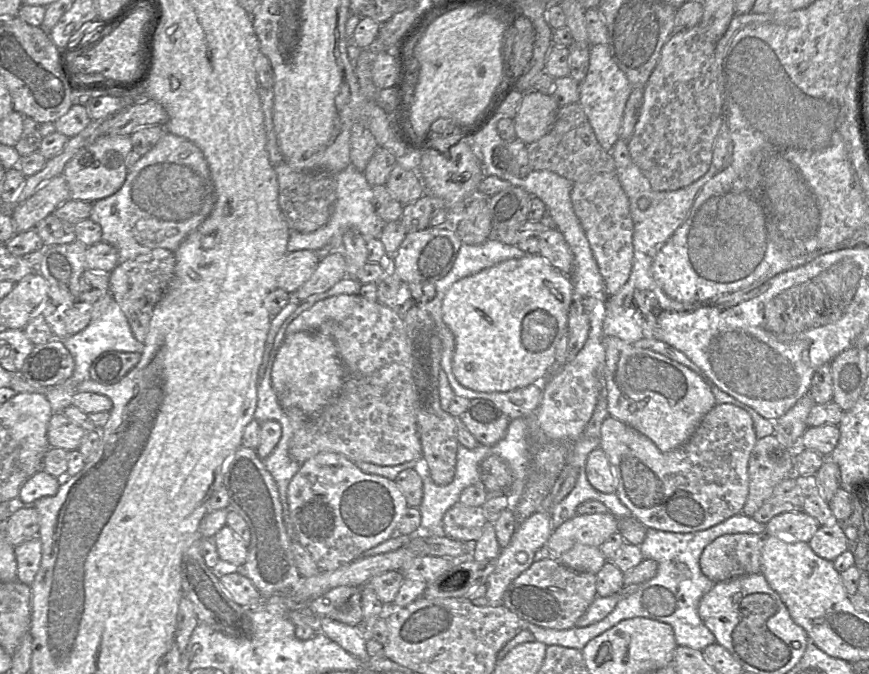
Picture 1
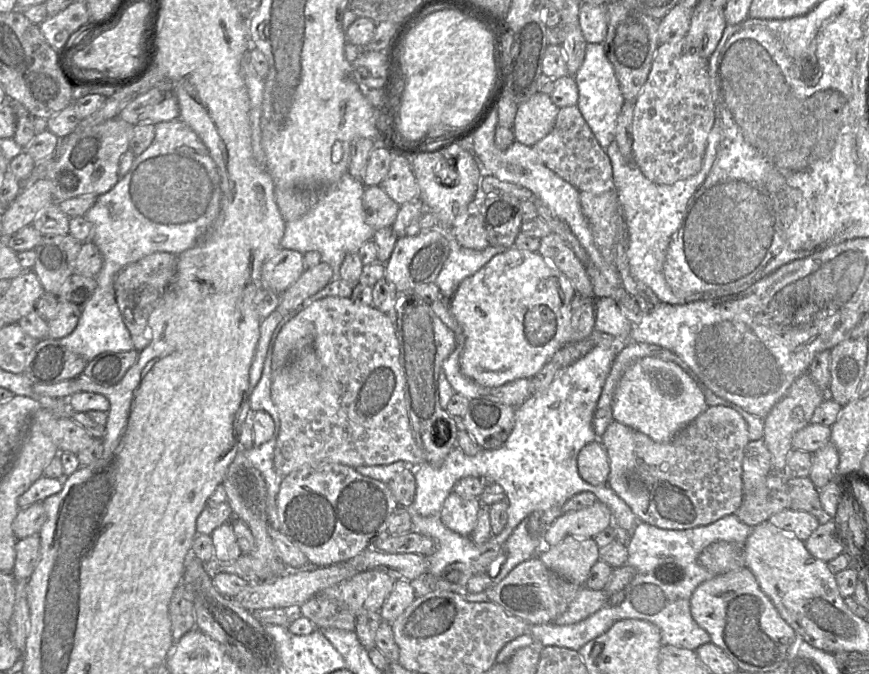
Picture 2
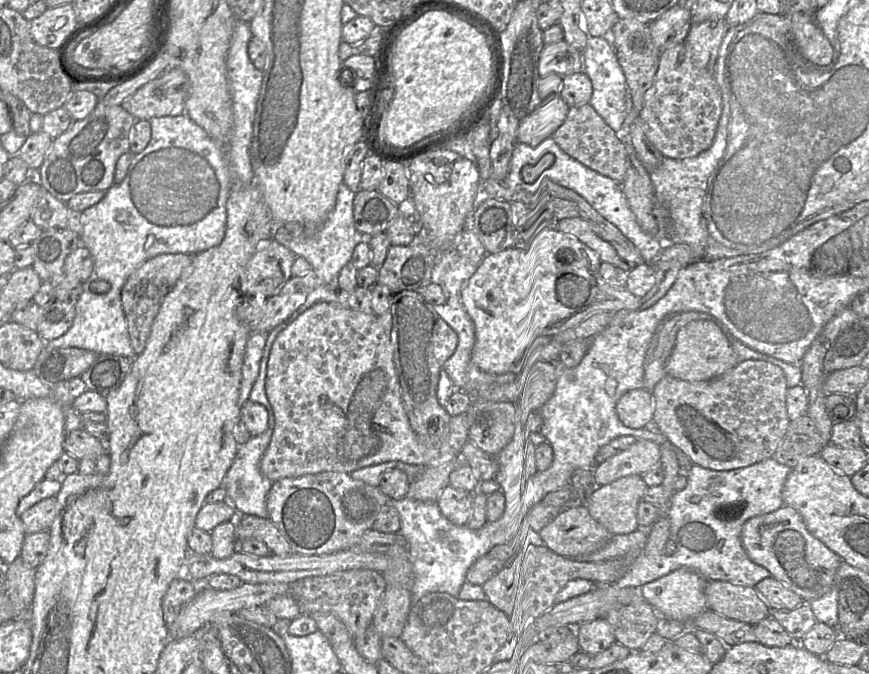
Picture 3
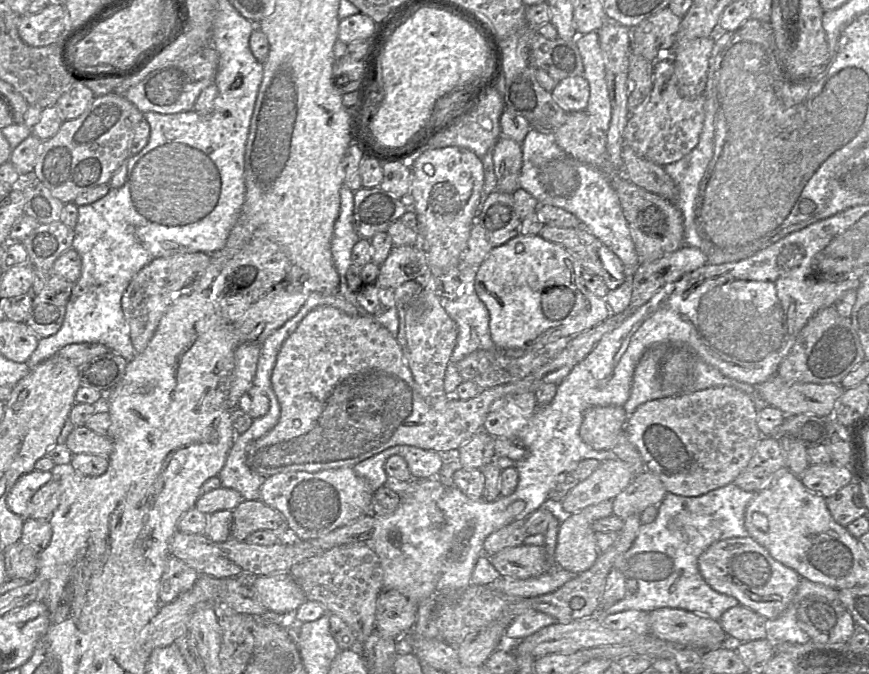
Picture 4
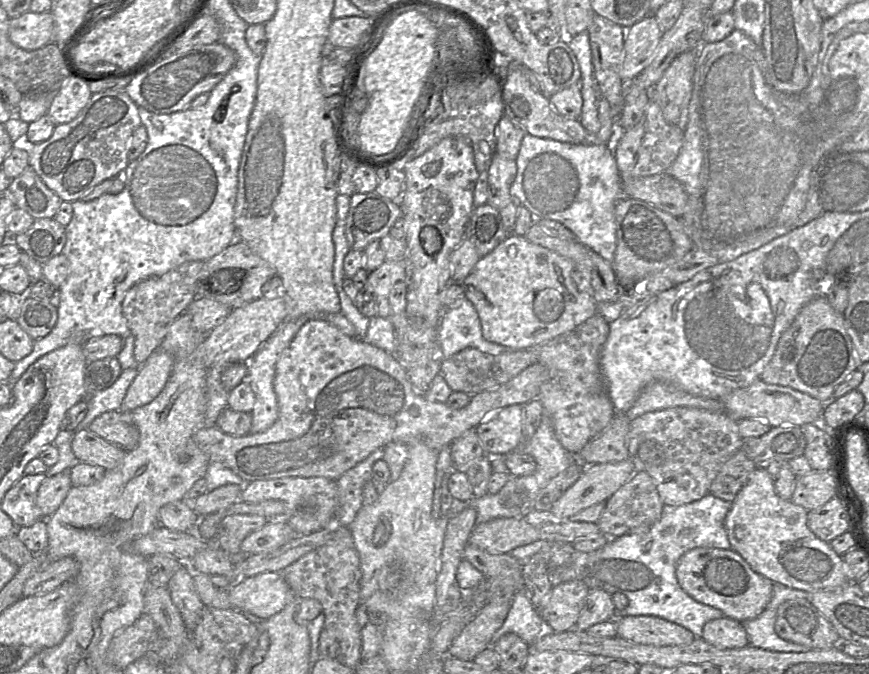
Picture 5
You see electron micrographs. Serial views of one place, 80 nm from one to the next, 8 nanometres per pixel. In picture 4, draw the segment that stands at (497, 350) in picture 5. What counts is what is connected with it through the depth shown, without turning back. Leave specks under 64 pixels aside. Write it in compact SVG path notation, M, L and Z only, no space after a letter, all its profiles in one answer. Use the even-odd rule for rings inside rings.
M460 261L457 265L457 277L461 281L462 294L454 300L440 298L447 314L456 322L458 335L451 361L458 362L477 350L500 350L493 343L489 331L489 314L485 305L478 298L474 290L474 278L478 266L466 266Z

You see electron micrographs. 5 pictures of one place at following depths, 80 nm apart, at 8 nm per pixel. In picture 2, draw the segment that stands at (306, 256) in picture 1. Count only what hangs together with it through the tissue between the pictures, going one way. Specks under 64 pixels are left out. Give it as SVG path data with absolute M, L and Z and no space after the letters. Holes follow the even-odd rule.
M281 248L262 268L262 286L276 294L282 294L294 284L305 271L303 254Z

